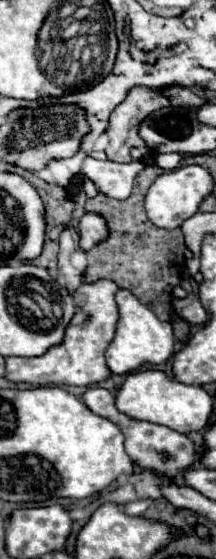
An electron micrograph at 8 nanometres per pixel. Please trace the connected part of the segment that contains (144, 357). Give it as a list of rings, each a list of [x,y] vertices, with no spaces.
[[[118,289],[116,303],[120,311],[118,329],[112,343],[106,349],[106,365],[112,375],[126,375],[144,363],[164,363],[174,353],[174,333],[172,325],[160,321],[140,299],[128,289]]]

